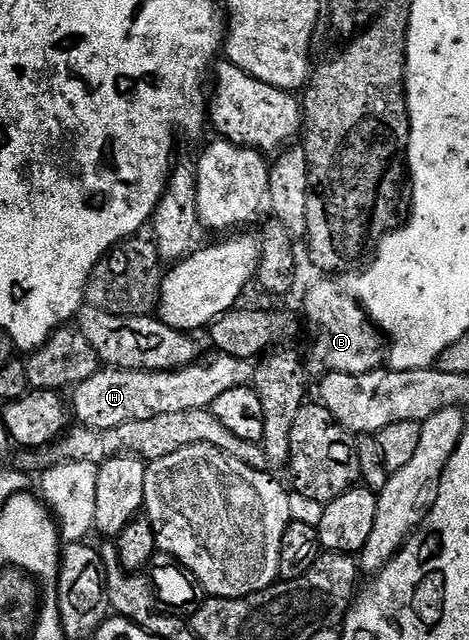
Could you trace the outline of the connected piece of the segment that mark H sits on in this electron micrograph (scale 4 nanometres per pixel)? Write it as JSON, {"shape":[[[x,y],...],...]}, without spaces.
{"shape":[[[210,353],[197,363],[180,367],[177,371],[133,371],[119,367],[106,367],[92,373],[88,381],[73,388],[72,415],[81,426],[92,429],[112,429],[128,421],[144,421],[148,417],[160,417],[160,413],[184,413],[185,411],[204,411],[213,408],[216,397],[228,393],[228,389],[247,386],[253,380],[255,364],[248,359],[237,359],[231,355]]]}

